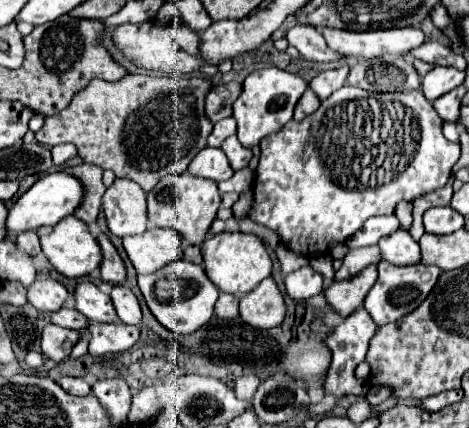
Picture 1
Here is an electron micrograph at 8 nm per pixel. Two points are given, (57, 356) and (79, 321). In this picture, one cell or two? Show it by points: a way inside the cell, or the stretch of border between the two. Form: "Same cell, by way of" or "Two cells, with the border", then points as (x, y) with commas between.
Two cells, with the border (51, 323), (56, 324), (56, 326), (62, 326), (62, 328), (65, 329), (72, 329), (78, 331)

